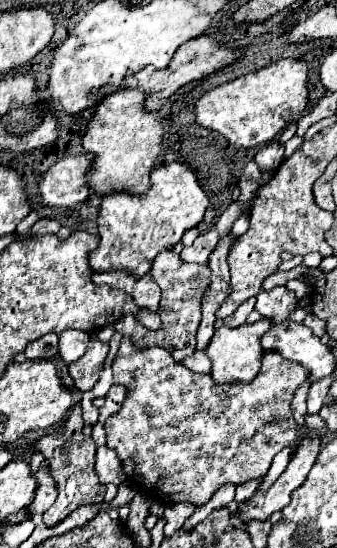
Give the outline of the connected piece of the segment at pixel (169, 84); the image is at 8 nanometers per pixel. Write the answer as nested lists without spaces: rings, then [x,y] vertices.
[[[202,35],[202,37],[186,41],[186,45],[178,47],[178,53],[174,53],[174,57],[172,57],[172,61],[170,61],[170,65],[166,69],[154,69],[154,67],[140,69],[134,77],[126,77],[126,81],[122,81],[122,85],[118,89],[140,89],[140,91],[144,91],[146,93],[144,109],[158,111],[164,105],[164,101],[178,91],[178,87],[210,75],[212,71],[216,71],[216,69],[232,63],[236,57],[238,55],[234,51],[230,51],[230,49],[214,43],[206,35]]]

